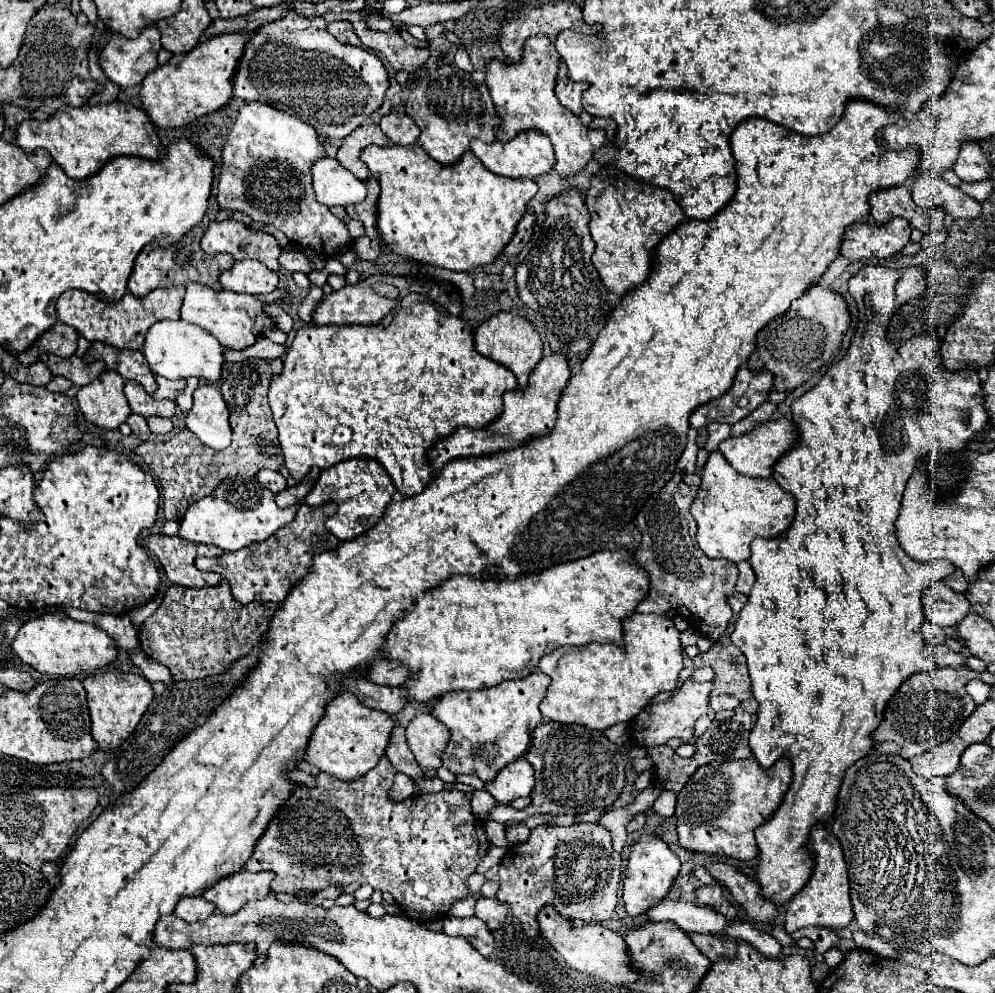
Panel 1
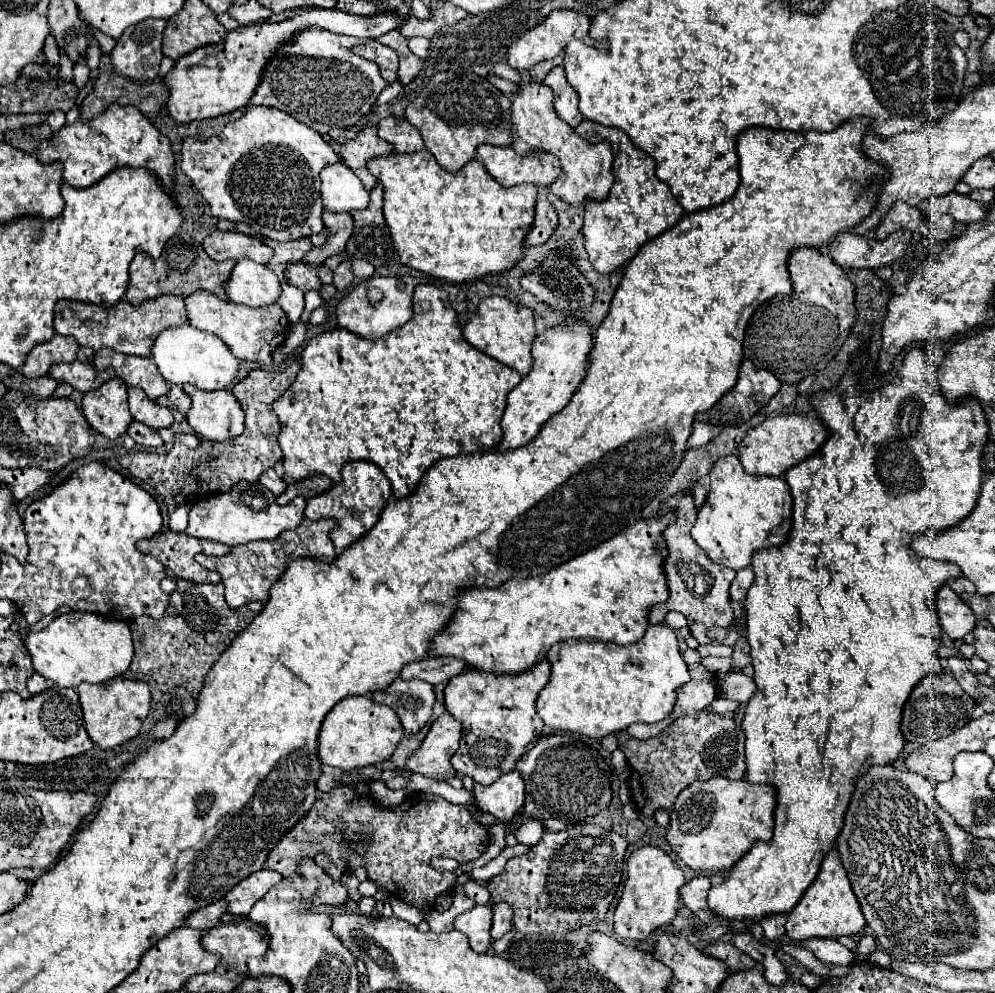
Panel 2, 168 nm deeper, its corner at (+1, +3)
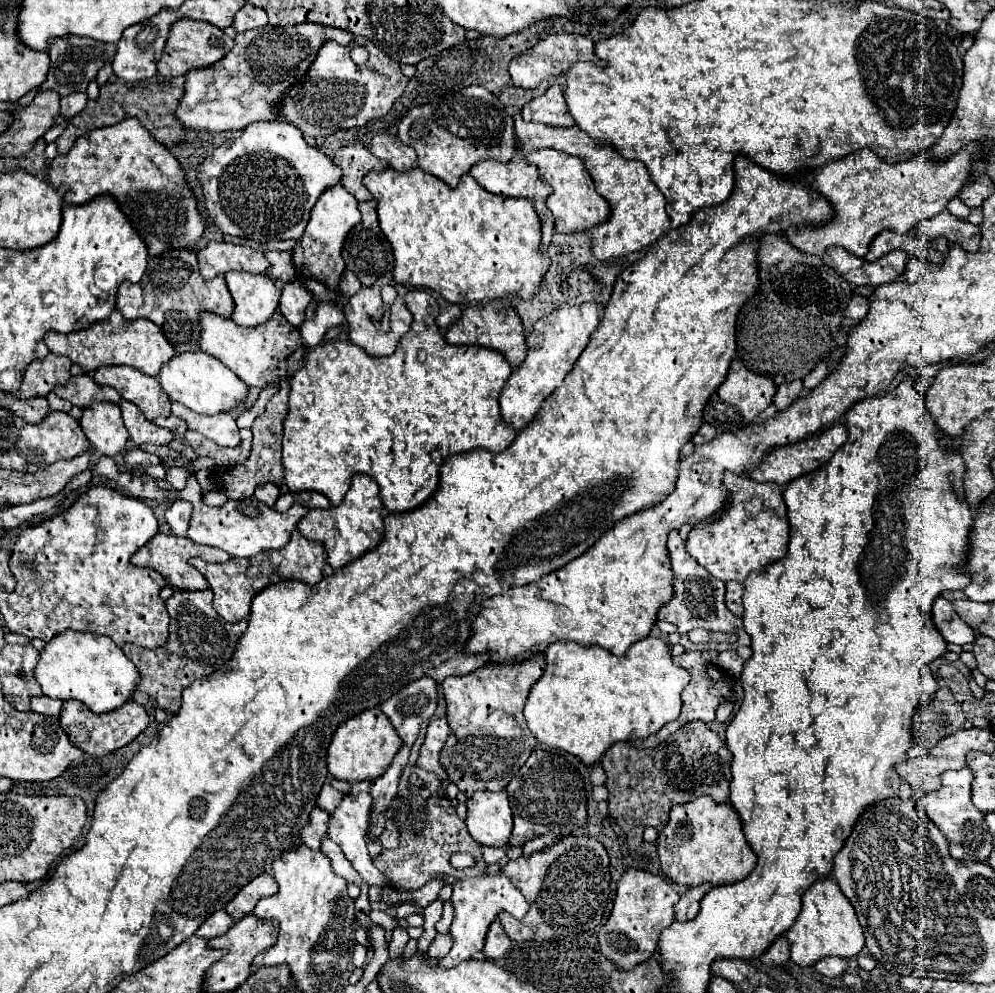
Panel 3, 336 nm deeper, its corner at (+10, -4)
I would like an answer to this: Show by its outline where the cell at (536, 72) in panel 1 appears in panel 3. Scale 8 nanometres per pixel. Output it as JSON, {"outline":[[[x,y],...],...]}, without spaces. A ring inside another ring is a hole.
{"outline":[[[553,148],[547,150],[535,150],[527,156],[529,164],[535,164],[539,168],[541,178],[553,188],[553,194],[547,198],[547,208],[555,216],[555,230],[561,234],[579,234],[587,232],[589,228],[605,222],[609,218],[609,204],[605,198],[601,198],[595,192],[595,184],[589,176],[589,172],[583,166],[581,158],[573,158],[565,152],[557,152]]]}

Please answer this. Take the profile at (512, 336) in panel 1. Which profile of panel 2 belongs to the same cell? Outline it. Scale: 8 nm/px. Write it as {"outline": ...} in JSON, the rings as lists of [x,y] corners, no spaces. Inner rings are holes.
{"outline":[[[486,297],[480,301],[478,313],[462,329],[462,335],[472,347],[476,347],[478,351],[494,357],[496,361],[516,369],[522,377],[532,367],[530,349],[536,339],[536,327],[534,327],[534,313],[526,307],[518,307],[516,303],[512,303],[504,297]]]}

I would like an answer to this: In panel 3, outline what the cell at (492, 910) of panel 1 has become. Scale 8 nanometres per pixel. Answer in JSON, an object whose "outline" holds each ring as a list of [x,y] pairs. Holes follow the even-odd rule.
{"outline":[[[495,920],[487,932],[487,940],[485,940],[485,946],[483,946],[483,954],[487,956],[487,960],[497,960],[501,958],[511,946],[511,940],[509,936],[505,934],[503,926],[499,924],[499,920]]]}

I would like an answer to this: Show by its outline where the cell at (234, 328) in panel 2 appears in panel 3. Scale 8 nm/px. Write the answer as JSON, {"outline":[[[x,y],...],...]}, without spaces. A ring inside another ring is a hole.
{"outline":[[[279,310],[273,314],[273,318],[265,326],[255,326],[255,328],[237,326],[233,320],[203,312],[199,344],[203,352],[221,360],[247,386],[253,386],[253,388],[265,388],[269,384],[277,384],[279,380],[289,380],[305,364],[305,350],[307,350],[307,346],[301,342],[299,330],[291,326]]]}

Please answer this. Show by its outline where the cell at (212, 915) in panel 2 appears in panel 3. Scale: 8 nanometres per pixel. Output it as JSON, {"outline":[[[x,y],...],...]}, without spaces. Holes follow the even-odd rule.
{"outline":[[[217,910],[199,930],[197,930],[197,936],[201,938],[215,938],[215,936],[221,936],[225,934],[233,924],[233,918],[227,914],[227,910]]]}

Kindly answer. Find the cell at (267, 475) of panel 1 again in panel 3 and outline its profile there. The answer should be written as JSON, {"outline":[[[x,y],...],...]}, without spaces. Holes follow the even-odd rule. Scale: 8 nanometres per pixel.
{"outline":[[[263,484],[263,486],[259,486],[255,490],[255,498],[259,502],[263,502],[263,504],[267,504],[267,506],[273,508],[275,502],[277,502],[277,498],[279,498],[279,488],[275,484]]]}

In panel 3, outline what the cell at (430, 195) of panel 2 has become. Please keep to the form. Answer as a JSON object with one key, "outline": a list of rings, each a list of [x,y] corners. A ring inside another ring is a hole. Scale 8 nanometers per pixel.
{"outline":[[[393,168],[383,172],[369,172],[363,178],[363,184],[379,202],[379,224],[393,246],[393,276],[397,284],[431,288],[451,304],[505,298],[509,294],[517,294],[519,298],[527,300],[539,292],[543,276],[549,268],[549,256],[539,248],[541,222],[533,210],[531,200],[493,196],[491,192],[485,192],[469,174],[461,176],[457,188],[449,188],[445,182],[429,172],[423,172],[421,168],[413,168],[409,172],[397,172]]]}

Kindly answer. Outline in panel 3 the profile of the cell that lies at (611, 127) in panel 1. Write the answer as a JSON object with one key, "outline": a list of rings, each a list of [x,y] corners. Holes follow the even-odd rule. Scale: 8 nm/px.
{"outline":[[[515,114],[515,134],[517,134],[517,142],[523,152],[555,148],[555,150],[567,152],[571,156],[583,158],[585,168],[597,186],[597,192],[611,206],[609,220],[591,228],[593,254],[599,260],[609,260],[613,256],[637,252],[643,246],[653,244],[661,234],[665,234],[669,230],[671,220],[665,212],[667,200],[661,194],[661,190],[653,184],[653,180],[649,178],[649,172],[643,162],[621,158],[621,154],[617,154],[617,150],[613,146],[609,146],[609,144],[603,146],[603,142],[591,138],[579,126],[571,126],[571,128],[541,126],[541,124],[525,122],[519,114]]]}

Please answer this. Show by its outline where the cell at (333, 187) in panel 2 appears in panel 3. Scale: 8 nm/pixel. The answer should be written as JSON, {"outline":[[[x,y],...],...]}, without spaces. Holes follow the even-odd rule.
{"outline":[[[337,184],[321,194],[321,198],[317,200],[317,204],[311,210],[311,220],[305,228],[303,238],[293,248],[293,264],[295,264],[297,280],[313,294],[313,298],[317,302],[315,316],[311,320],[305,320],[299,328],[301,338],[307,346],[321,344],[321,340],[329,328],[347,324],[341,304],[339,304],[341,302],[339,300],[339,280],[345,272],[345,260],[343,260],[341,252],[343,252],[345,236],[359,220],[361,220],[361,214],[357,210],[357,200],[341,184]]]}

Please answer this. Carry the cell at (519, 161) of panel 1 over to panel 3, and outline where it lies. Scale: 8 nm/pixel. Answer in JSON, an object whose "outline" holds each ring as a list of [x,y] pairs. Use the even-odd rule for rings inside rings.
{"outline":[[[517,154],[511,162],[501,164],[497,160],[483,160],[469,172],[487,192],[505,198],[547,198],[551,186],[541,182],[535,166],[527,164],[523,154]]]}

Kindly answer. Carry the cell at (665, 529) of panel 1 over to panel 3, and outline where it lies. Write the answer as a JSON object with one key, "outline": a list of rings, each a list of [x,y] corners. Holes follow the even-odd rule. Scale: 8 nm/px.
{"outline":[[[671,532],[669,534],[669,542],[667,542],[667,548],[669,548],[669,556],[671,556],[671,564],[673,564],[673,572],[675,572],[675,594],[671,598],[671,602],[659,610],[657,618],[659,620],[665,620],[665,622],[671,622],[679,628],[679,644],[685,648],[685,650],[693,650],[695,644],[689,644],[687,640],[687,632],[693,630],[693,628],[705,628],[705,630],[713,630],[713,632],[733,632],[739,636],[737,644],[735,646],[749,646],[751,644],[751,638],[749,634],[743,630],[743,622],[739,616],[733,616],[729,612],[729,608],[725,606],[725,584],[717,578],[713,578],[705,568],[701,568],[695,558],[691,558],[685,550],[685,542],[681,540],[679,532]]]}

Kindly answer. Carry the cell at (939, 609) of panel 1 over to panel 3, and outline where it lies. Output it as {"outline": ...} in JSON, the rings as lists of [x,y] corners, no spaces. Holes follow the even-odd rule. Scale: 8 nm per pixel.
{"outline":[[[939,596],[933,604],[933,622],[937,630],[943,634],[943,638],[951,644],[971,644],[975,638],[973,628],[969,628],[961,618],[957,618],[957,612],[953,610],[951,602]]]}

